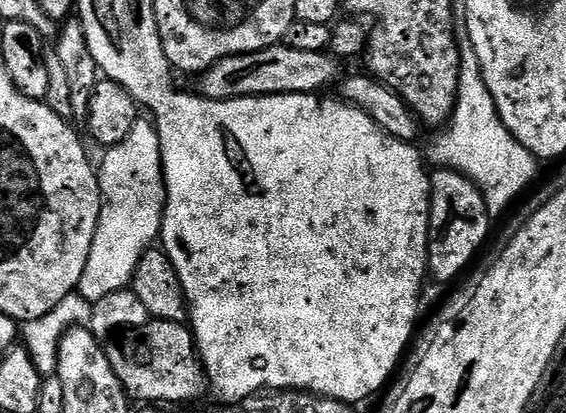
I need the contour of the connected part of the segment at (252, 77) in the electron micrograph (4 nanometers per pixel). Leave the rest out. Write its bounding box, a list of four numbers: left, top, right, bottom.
[199,44,338,102]

